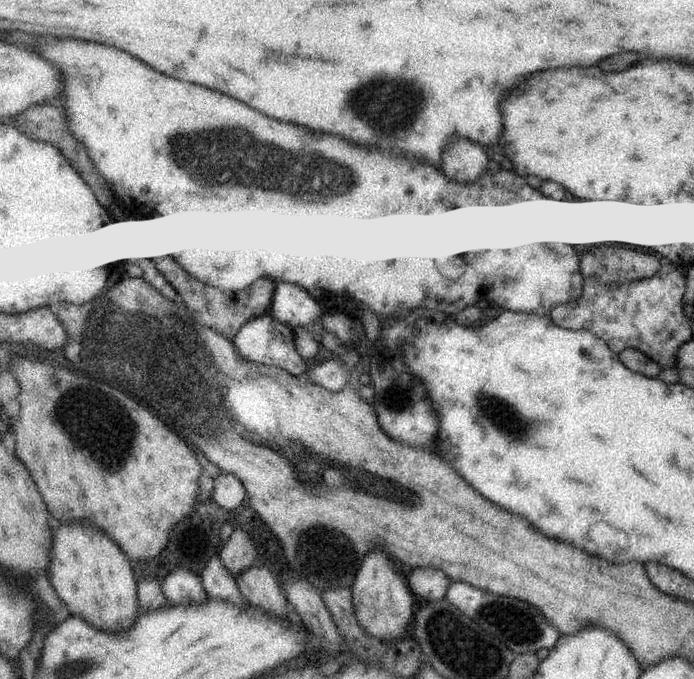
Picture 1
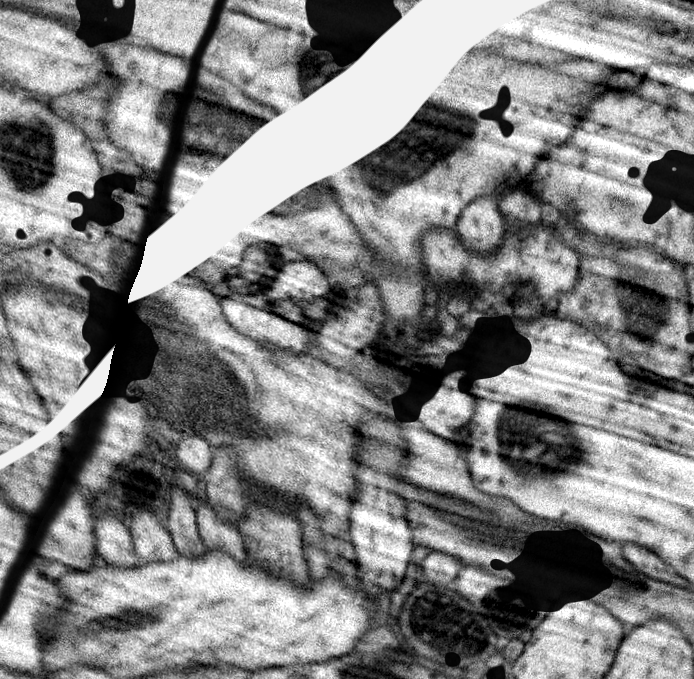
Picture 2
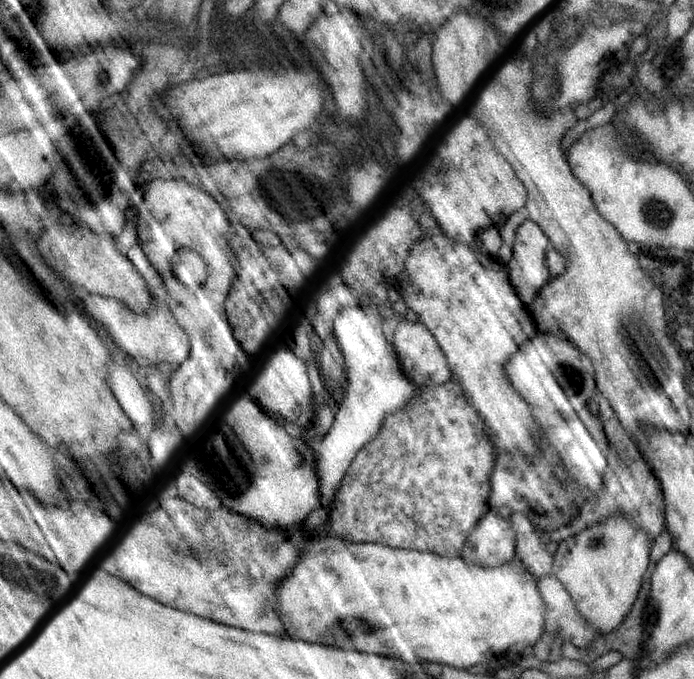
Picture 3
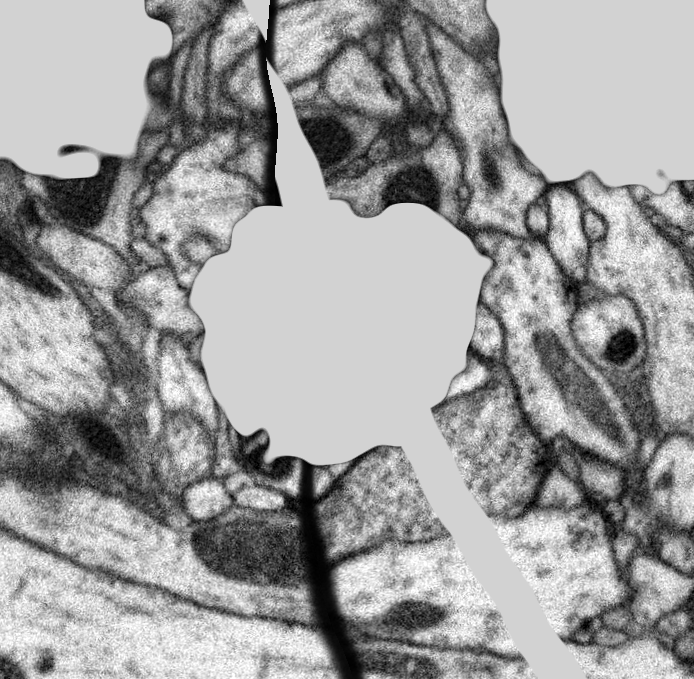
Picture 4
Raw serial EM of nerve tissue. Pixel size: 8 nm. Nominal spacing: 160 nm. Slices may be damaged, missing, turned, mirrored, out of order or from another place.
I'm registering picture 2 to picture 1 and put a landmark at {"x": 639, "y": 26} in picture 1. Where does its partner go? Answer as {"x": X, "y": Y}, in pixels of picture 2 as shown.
{"x": 650, "y": 43}

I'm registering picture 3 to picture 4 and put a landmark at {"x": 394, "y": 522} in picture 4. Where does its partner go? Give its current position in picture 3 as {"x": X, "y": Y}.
{"x": 382, "y": 533}

